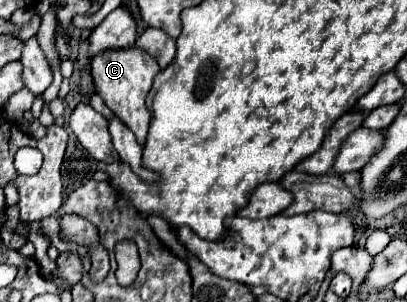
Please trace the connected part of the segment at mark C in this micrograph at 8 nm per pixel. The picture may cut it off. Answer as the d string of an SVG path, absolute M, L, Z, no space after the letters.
M139 46L119 48L119 50L103 50L101 54L91 58L91 76L95 82L97 94L105 100L105 104L133 130L137 142L143 146L149 130L149 110L145 106L145 96L153 84L155 74L161 70L153 56L149 56Z

